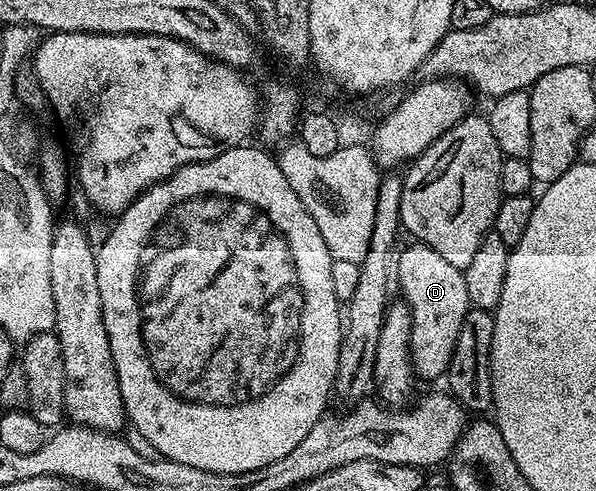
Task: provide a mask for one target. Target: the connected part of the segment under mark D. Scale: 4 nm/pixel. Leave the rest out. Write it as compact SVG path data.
M413 241L410 244L410 247L402 246L395 259L395 283L401 286L400 298L411 313L409 359L418 380L440 380L449 367L451 353L455 353L455 341L459 341L463 317L467 317L471 309L467 281L462 268L449 264L426 243Z

